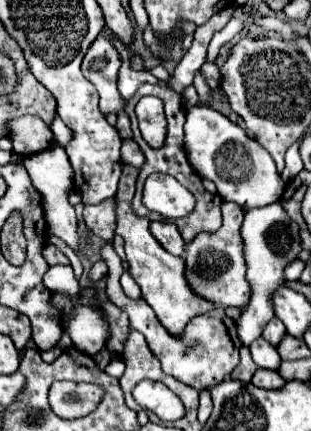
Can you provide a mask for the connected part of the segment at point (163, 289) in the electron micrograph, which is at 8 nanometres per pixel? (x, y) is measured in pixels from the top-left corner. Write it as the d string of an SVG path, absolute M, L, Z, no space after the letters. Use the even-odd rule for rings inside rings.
M124 163L122 165L122 177L120 177L118 191L116 191L116 235L120 235L124 239L126 257L128 257L128 263L130 263L130 275L140 285L144 301L154 309L154 313L160 319L160 323L172 335L180 335L184 325L194 315L206 313L214 305L204 301L202 297L196 297L190 291L190 287L186 285L186 279L184 279L184 259L174 257L166 249L162 249L162 245L154 239L154 235L148 229L148 225L150 225L148 217L138 217L132 211L136 177L138 177L138 169L128 165L128 163Z

